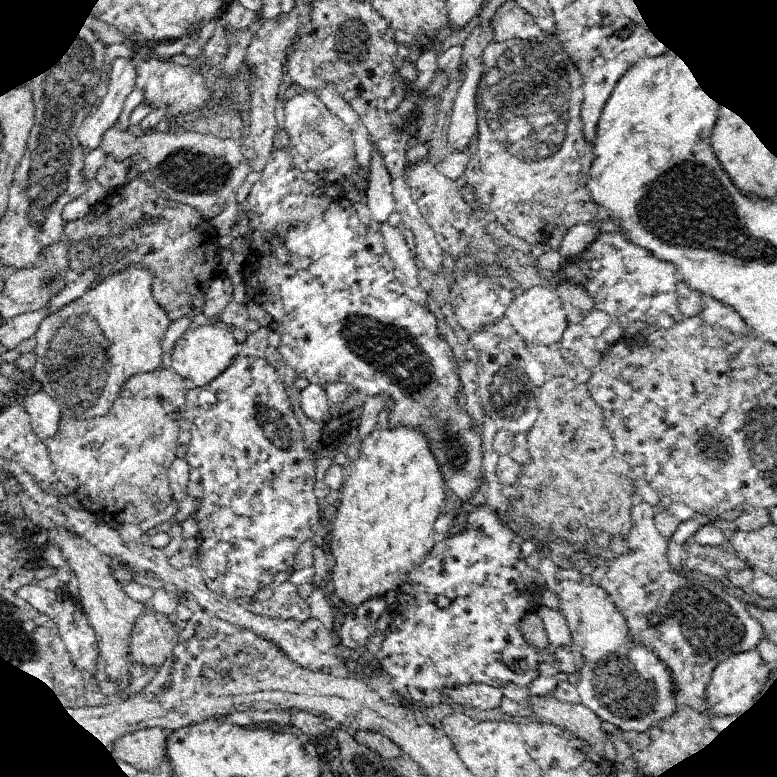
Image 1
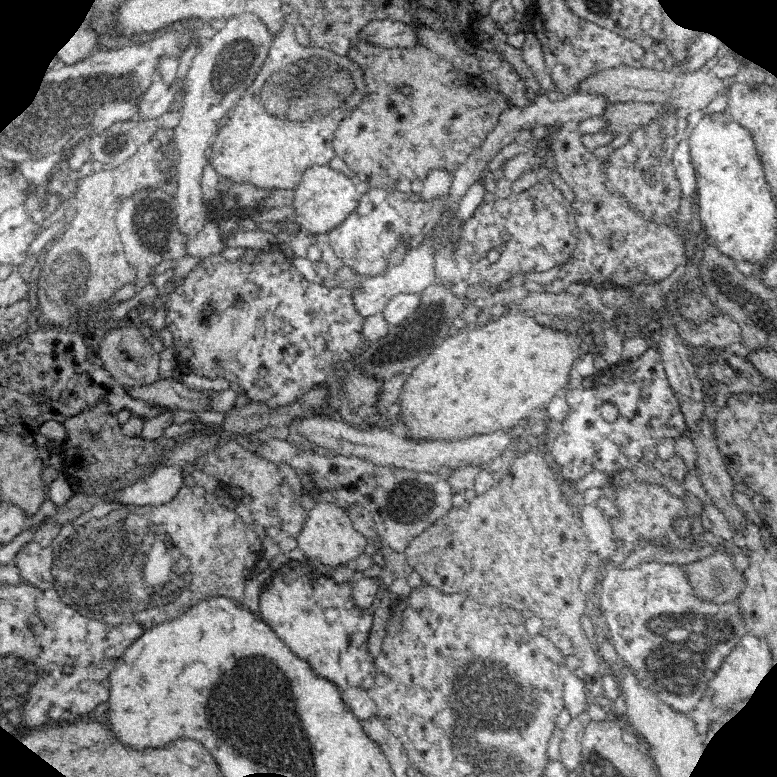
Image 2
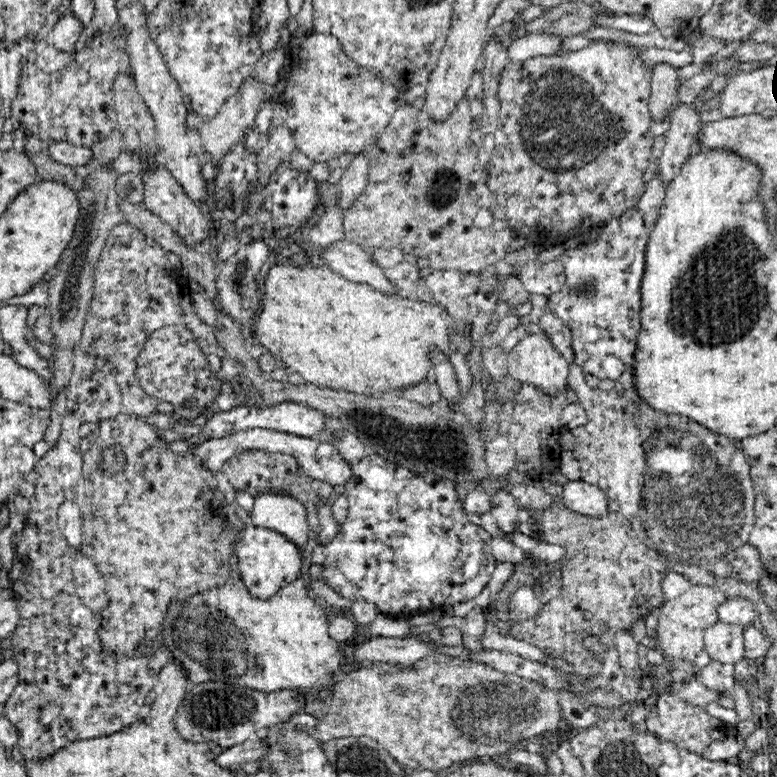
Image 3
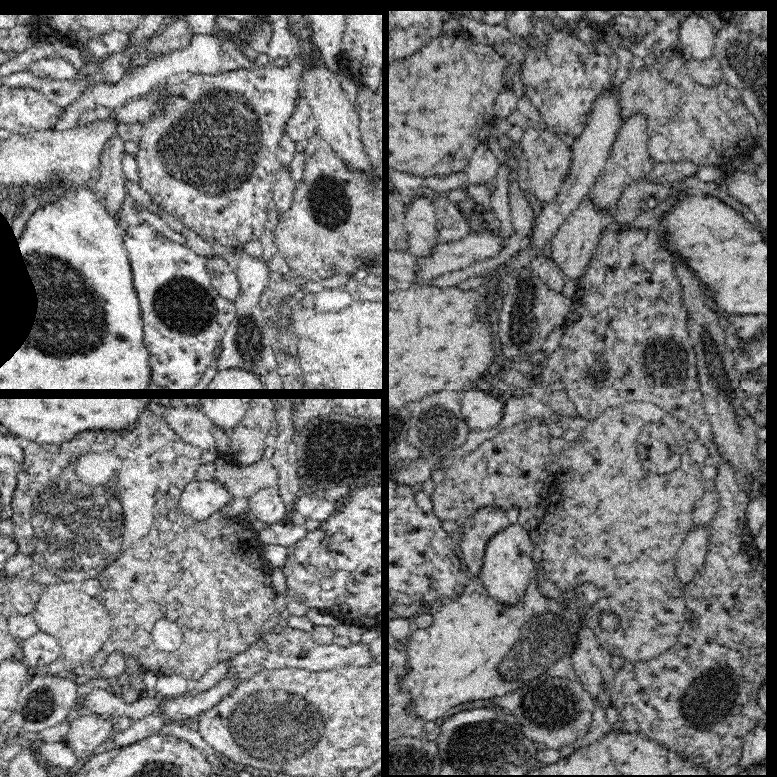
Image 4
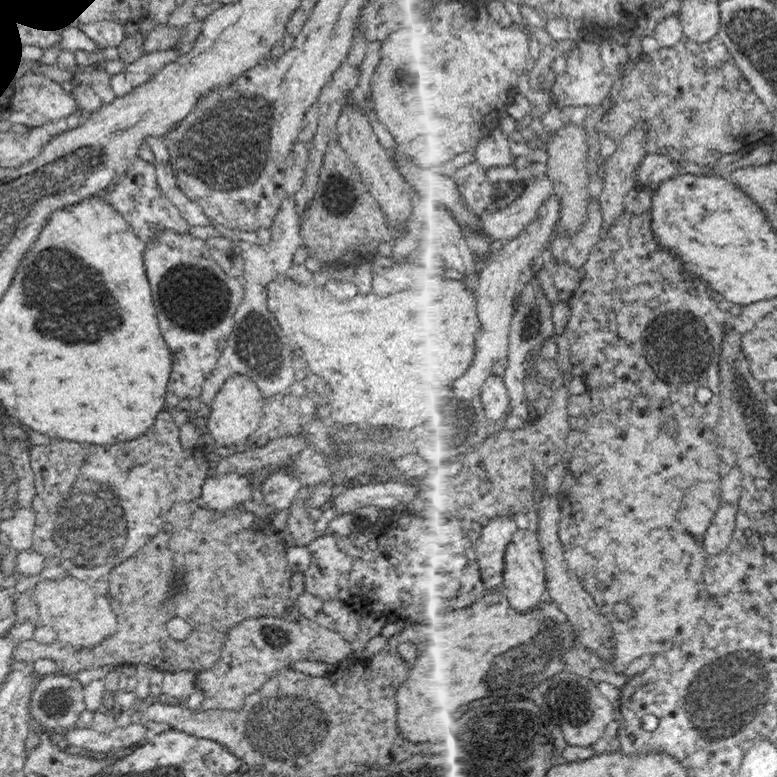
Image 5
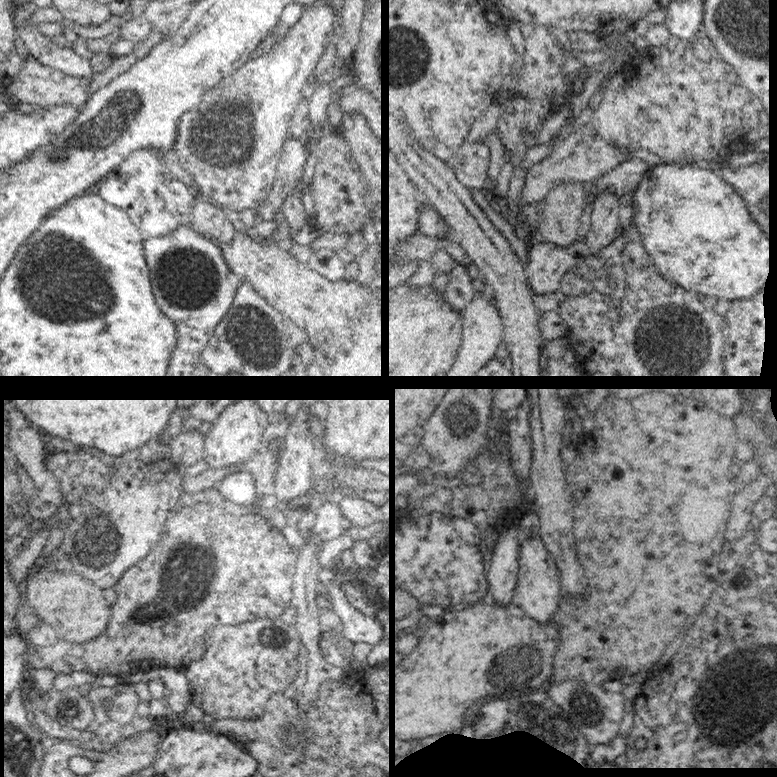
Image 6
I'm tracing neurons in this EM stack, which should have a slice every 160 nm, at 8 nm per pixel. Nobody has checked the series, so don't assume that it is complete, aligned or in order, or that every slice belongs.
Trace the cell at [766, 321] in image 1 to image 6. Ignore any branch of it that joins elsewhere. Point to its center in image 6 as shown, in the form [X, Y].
[75, 329]

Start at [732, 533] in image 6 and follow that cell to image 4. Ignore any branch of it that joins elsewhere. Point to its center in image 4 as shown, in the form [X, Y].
[693, 552]

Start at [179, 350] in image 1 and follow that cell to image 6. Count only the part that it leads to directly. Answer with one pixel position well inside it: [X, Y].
[538, 592]

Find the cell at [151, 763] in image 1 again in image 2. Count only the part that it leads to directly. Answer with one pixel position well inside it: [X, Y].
[693, 90]

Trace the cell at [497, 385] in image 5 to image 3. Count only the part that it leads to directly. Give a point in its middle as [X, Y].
[291, 417]

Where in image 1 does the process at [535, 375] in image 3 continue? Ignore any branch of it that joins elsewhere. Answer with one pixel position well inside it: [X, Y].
[536, 315]

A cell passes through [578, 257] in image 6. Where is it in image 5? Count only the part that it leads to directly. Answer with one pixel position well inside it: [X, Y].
[576, 251]

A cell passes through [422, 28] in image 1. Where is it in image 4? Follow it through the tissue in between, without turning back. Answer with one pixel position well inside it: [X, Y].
[83, 625]

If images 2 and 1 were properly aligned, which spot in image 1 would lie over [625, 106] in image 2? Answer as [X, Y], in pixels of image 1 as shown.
[142, 662]

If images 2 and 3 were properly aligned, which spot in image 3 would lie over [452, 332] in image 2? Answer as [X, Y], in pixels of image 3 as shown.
[303, 372]

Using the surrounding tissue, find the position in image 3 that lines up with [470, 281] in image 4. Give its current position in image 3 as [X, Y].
[295, 270]

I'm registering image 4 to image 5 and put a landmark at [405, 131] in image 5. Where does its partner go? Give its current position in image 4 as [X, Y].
[393, 135]

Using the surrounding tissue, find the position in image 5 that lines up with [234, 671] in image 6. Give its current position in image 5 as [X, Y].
[230, 667]

